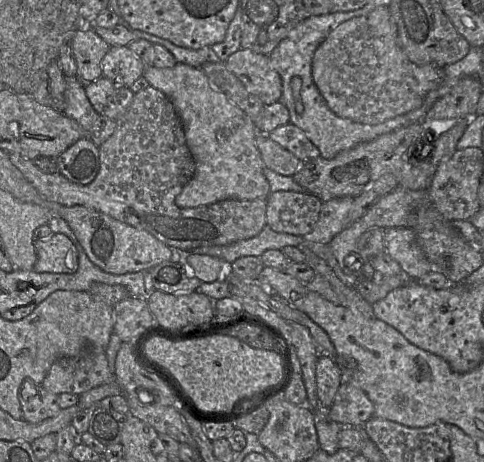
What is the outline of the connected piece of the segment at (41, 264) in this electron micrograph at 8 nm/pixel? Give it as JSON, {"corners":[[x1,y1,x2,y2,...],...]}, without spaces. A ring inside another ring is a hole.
{"corners":[[54,233,47,239,35,239,34,244,37,252,36,272,71,274,77,271,79,253,67,235]]}

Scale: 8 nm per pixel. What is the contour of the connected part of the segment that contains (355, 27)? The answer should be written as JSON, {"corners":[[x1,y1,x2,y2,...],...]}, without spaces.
{"corners":[[379,6,366,15,351,18,335,27,315,50,312,58,311,73,316,87,331,111,342,118,371,125,381,123,419,108,423,104,427,94,430,91,438,88,445,78,444,68,432,64,417,65,409,60,399,45,397,37,397,25,390,13,388,6]]}

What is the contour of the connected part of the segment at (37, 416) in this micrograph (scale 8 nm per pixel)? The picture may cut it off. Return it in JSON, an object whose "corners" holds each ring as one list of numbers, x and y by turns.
{"corners":[[24,380,21,385,21,407,23,420,28,423,39,423,62,410,58,395,32,380]]}

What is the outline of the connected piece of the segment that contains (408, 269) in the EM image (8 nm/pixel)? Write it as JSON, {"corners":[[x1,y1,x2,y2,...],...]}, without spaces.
{"corners":[[411,227,384,228,385,251,399,263,402,271,412,280,433,272,433,267,416,240]]}

